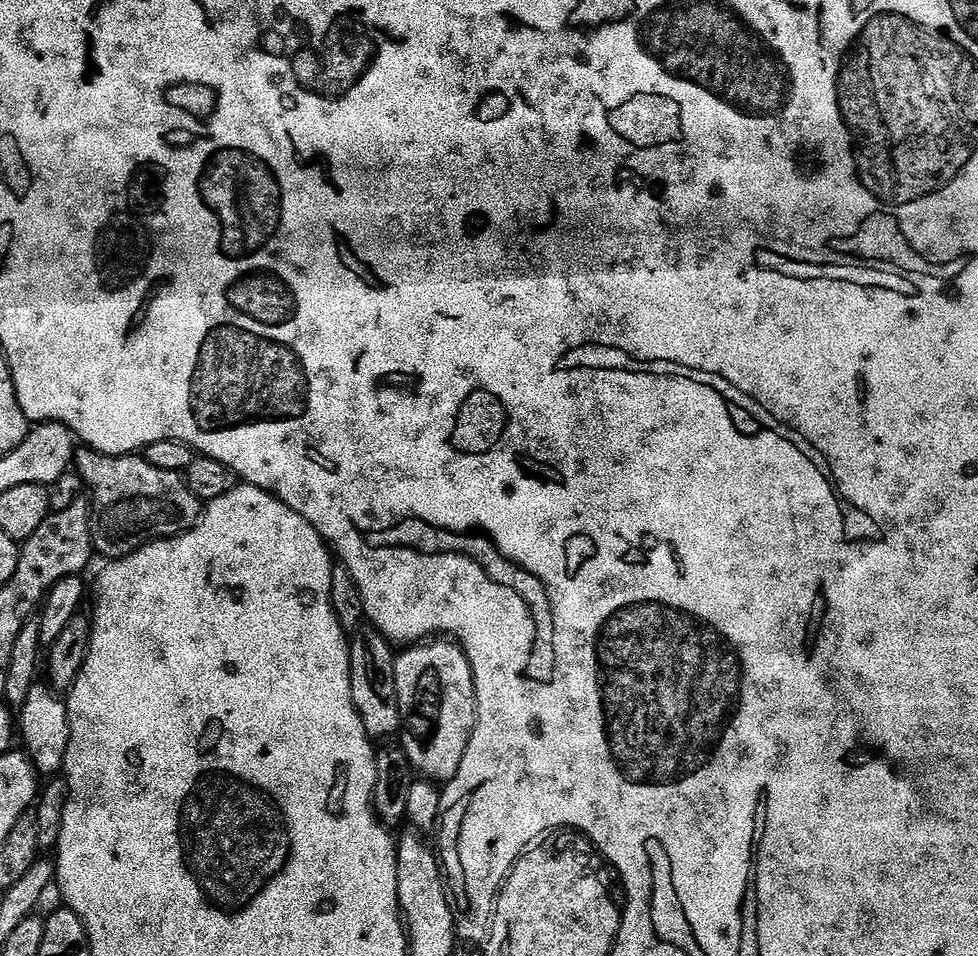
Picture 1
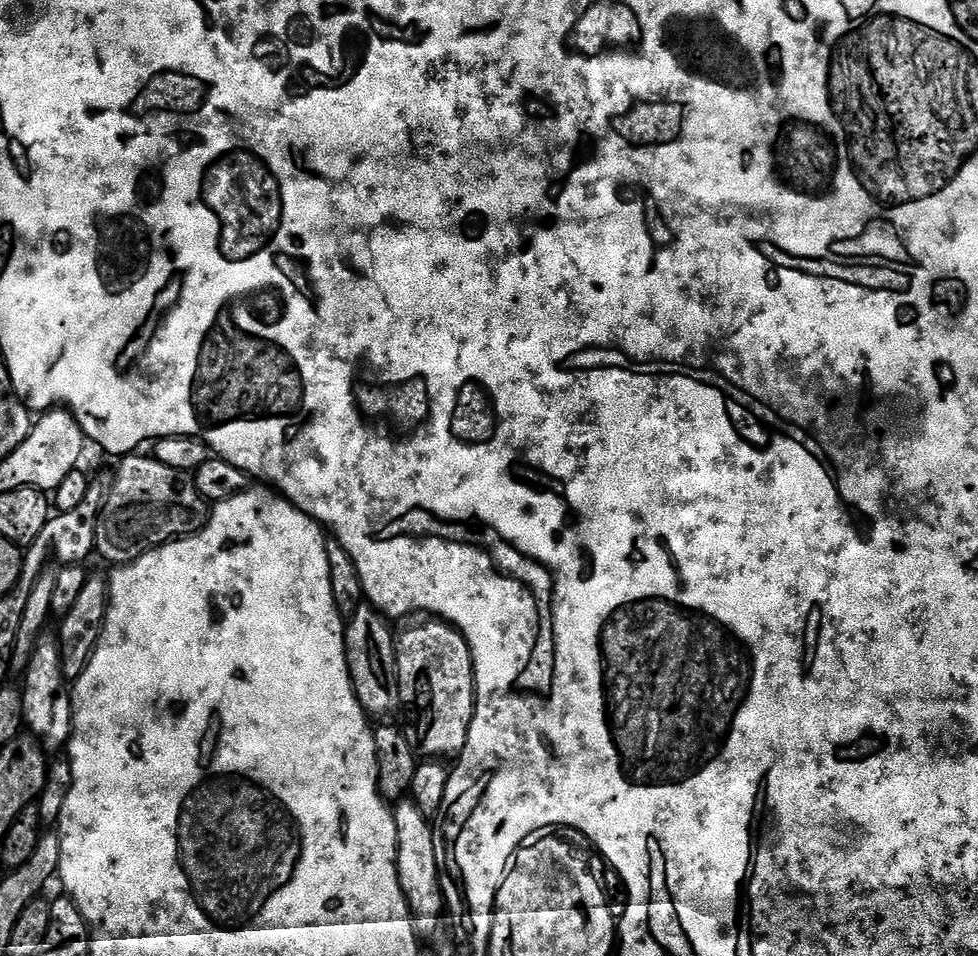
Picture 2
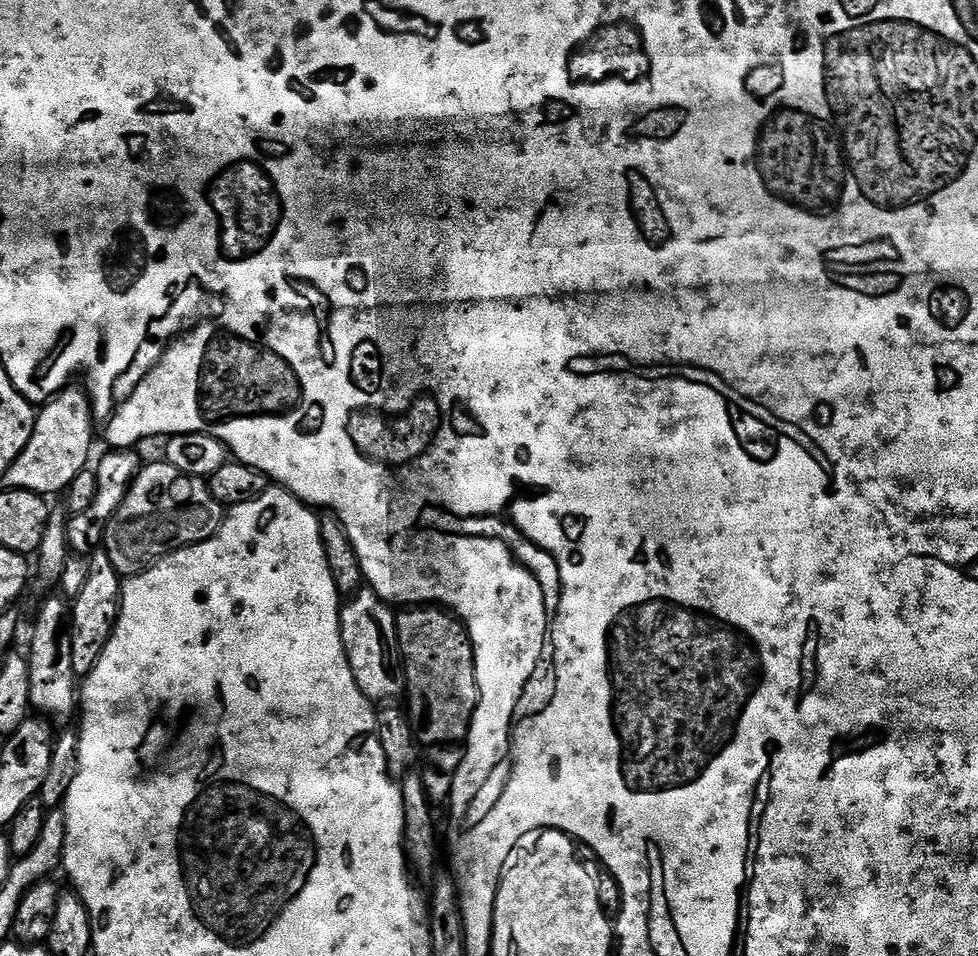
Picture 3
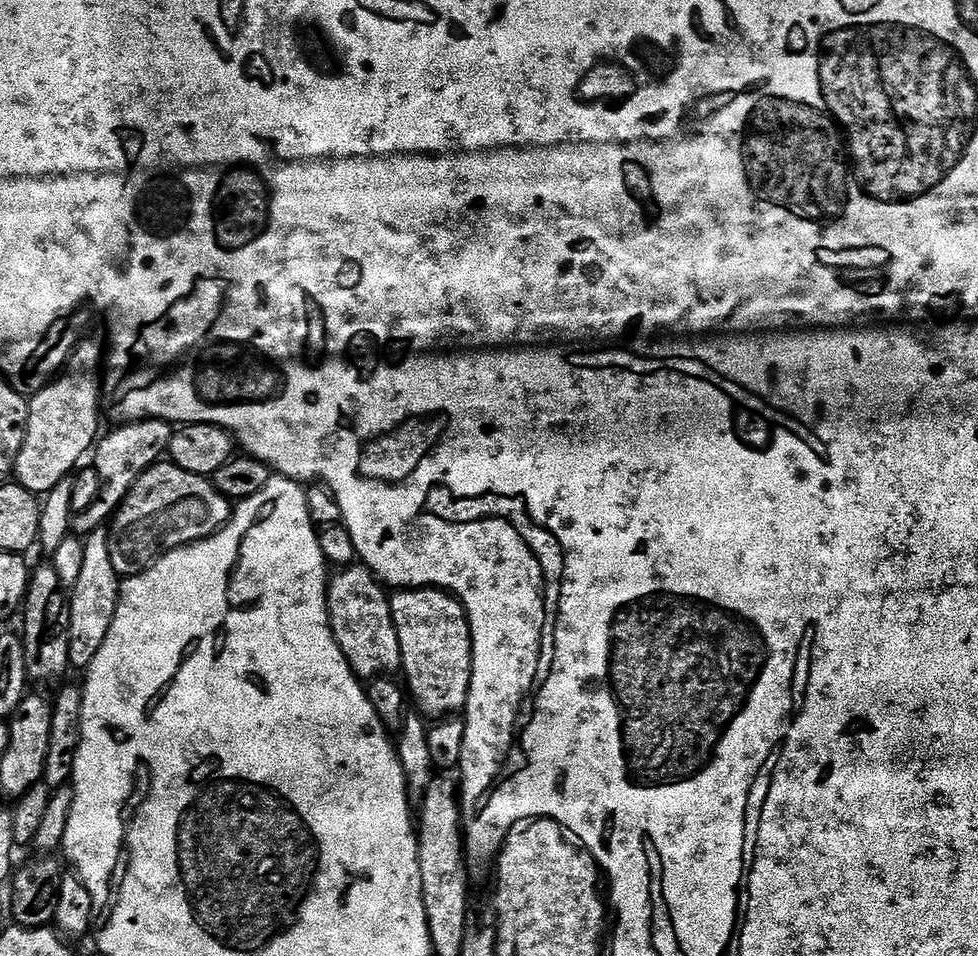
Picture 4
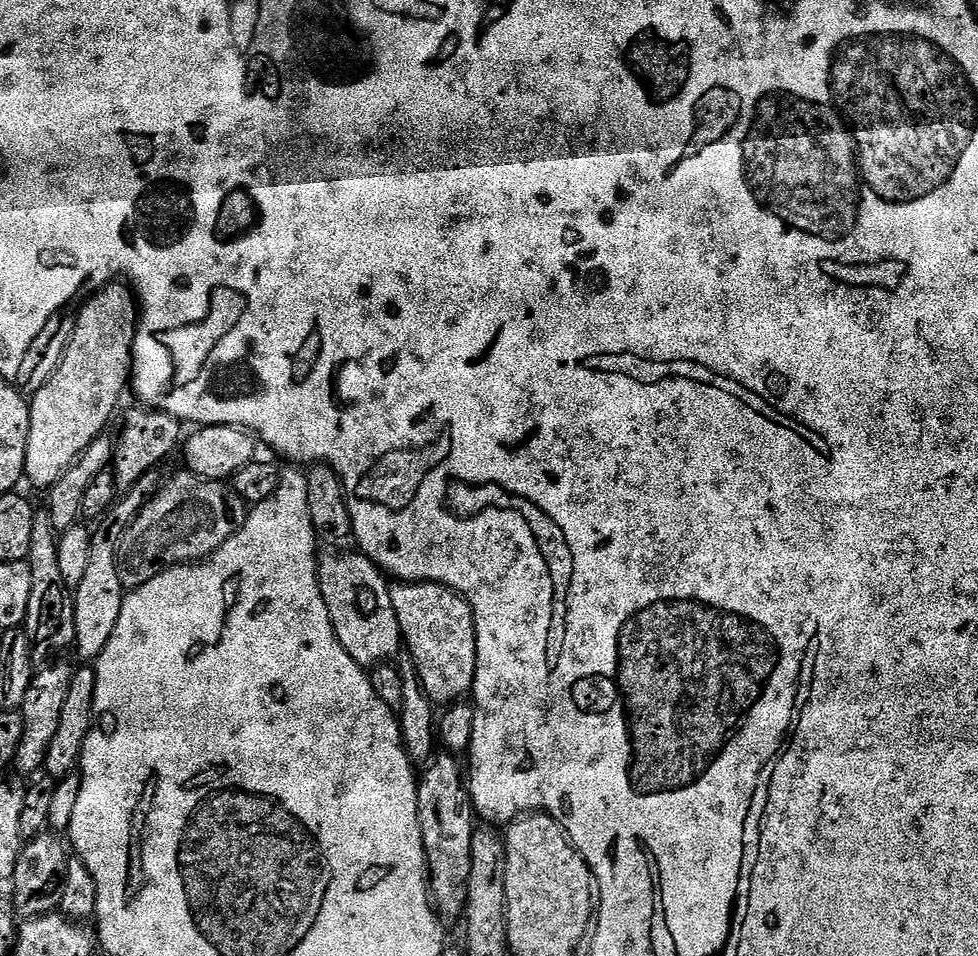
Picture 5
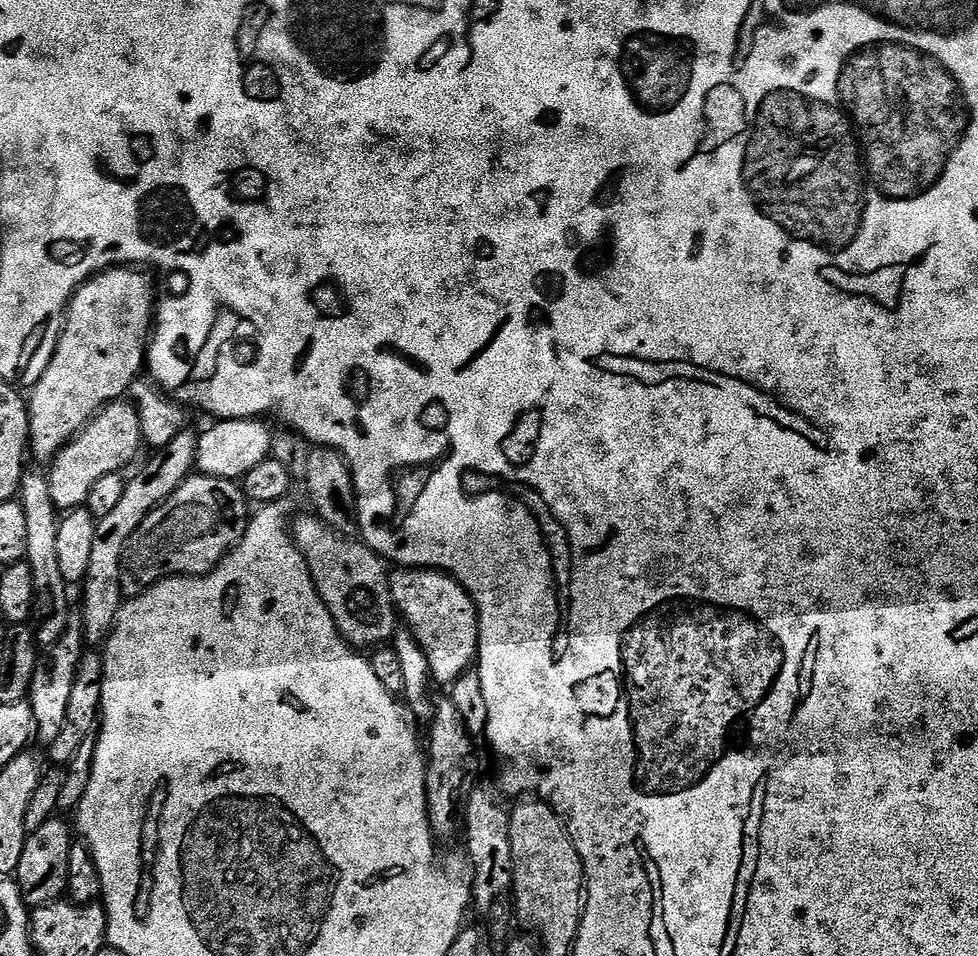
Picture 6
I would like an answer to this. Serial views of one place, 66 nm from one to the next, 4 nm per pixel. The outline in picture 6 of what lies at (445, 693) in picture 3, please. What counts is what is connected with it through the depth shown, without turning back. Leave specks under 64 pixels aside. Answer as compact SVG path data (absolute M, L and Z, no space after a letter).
M393 567L388 585L397 613L426 654L433 681L451 686L473 667L480 650L480 619L471 594L453 576L434 568Z

